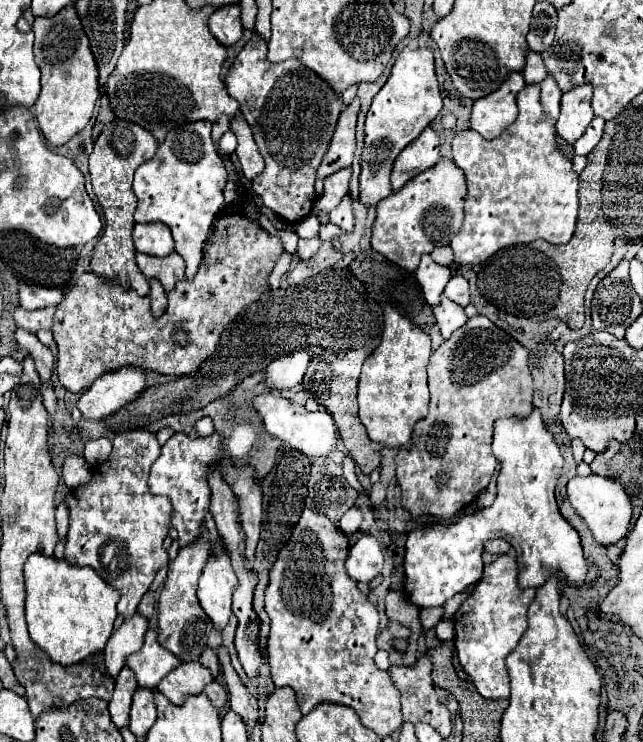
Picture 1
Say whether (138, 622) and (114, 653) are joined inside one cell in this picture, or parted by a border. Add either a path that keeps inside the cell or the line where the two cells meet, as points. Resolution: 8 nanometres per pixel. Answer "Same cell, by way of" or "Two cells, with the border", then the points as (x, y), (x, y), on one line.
Same cell, by way of (131, 643)

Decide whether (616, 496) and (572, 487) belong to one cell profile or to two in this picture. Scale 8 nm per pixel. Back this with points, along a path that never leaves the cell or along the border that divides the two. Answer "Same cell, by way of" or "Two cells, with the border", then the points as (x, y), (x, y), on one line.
Same cell, by way of (594, 491)

